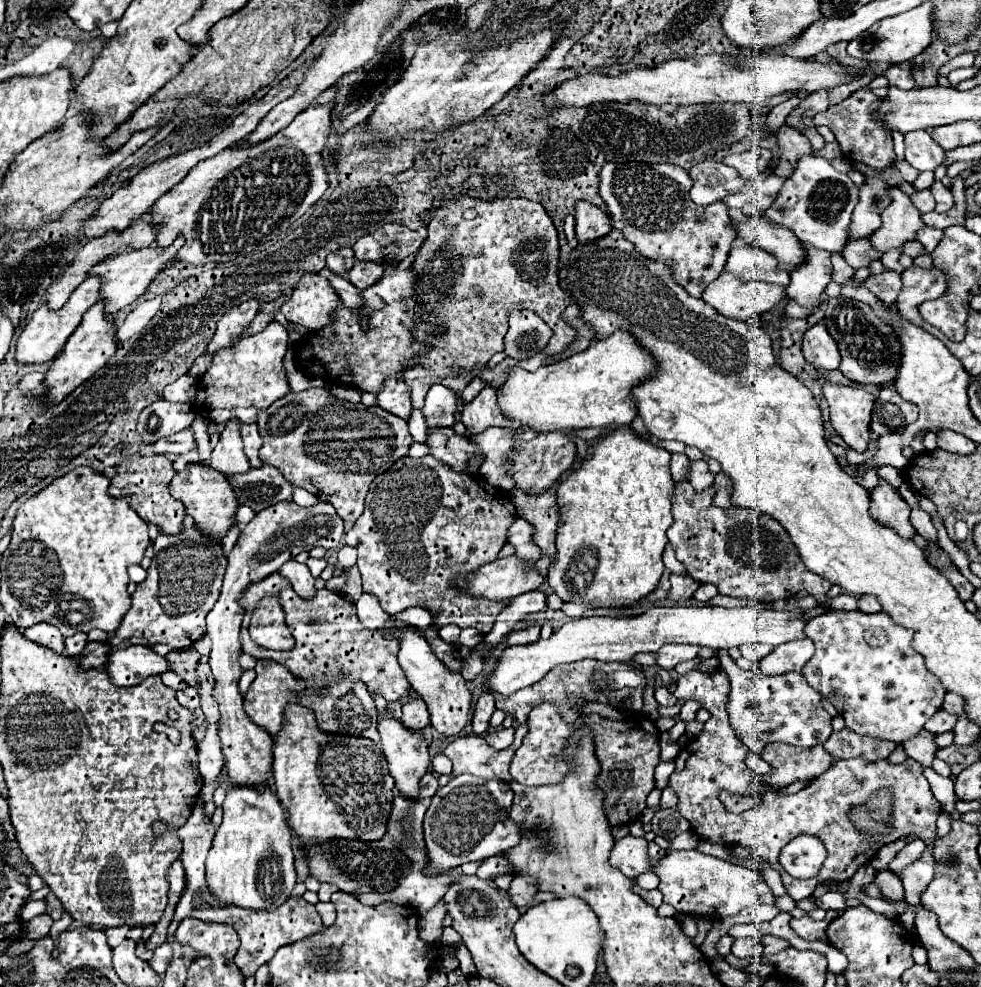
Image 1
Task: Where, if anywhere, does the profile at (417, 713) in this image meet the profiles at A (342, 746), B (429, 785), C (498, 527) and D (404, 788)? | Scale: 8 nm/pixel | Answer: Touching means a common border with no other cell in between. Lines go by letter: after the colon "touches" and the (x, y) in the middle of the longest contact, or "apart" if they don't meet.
A: apart
B: apart
C: apart
D: touches (408, 728)

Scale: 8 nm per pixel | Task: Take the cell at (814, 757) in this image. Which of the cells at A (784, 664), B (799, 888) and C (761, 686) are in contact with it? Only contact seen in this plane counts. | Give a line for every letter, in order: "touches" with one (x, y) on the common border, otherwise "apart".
A: apart
B: touches (822, 773)
C: touches (793, 744)

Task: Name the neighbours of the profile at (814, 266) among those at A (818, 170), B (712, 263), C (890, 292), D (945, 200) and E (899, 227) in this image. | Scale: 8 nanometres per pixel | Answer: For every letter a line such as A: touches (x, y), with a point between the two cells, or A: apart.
A: touches (819, 248)
B: apart
C: apart
D: apart
E: apart

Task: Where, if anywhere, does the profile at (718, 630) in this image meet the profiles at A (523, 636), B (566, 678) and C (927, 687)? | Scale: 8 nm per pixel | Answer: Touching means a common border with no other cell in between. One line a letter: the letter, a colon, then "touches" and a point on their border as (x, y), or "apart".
A: touches (520, 645)
B: touches (556, 667)
C: touches (804, 629)

